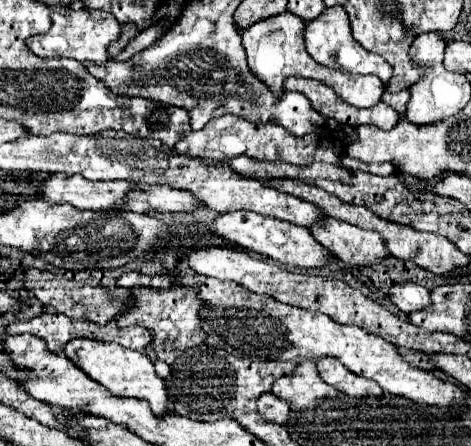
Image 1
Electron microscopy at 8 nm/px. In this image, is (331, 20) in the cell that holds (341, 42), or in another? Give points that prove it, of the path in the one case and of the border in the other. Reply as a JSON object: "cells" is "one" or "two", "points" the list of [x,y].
{"cells":"one","points":[[341,36]]}

